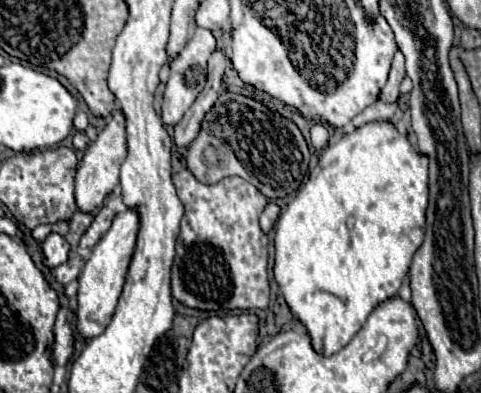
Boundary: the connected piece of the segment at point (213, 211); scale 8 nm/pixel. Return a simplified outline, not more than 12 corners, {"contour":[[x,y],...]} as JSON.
{"contour":[[173,175],[185,207],[173,297],[269,303],[267,197],[241,177]]}

